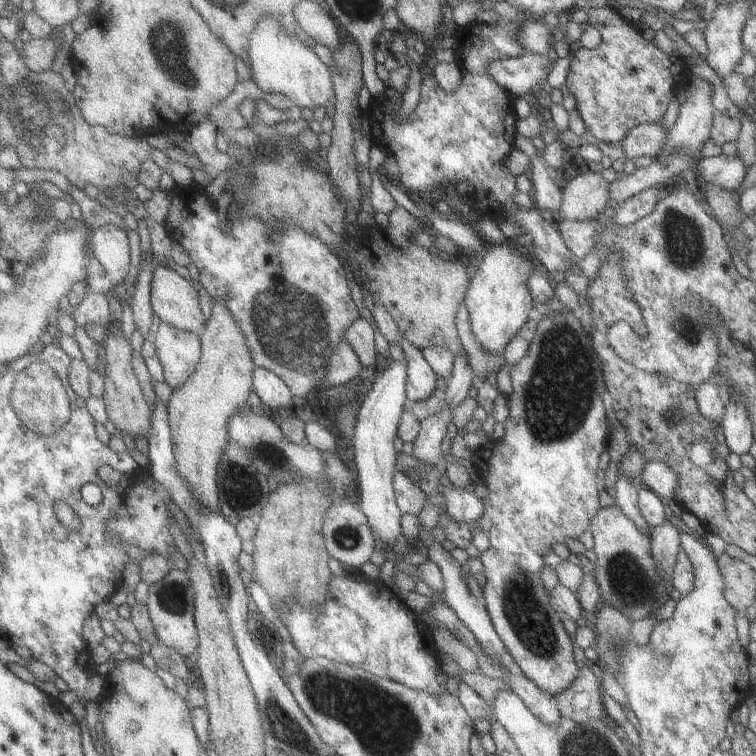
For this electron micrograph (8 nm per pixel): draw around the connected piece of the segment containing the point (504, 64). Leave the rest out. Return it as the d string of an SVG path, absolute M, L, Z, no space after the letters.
M524 52L517 57L508 57L491 62L490 78L516 98L530 93L536 84L544 82L554 62L548 55Z

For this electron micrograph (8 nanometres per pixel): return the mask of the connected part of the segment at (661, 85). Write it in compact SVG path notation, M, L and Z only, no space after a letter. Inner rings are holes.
M597 6L586 11L588 26L593 26L600 32L602 42L592 50L580 48L572 52L564 90L565 93L574 96L576 110L584 121L586 132L602 142L620 144L635 126L642 123L660 122L663 114L668 110L672 98L677 97L682 106L686 100L686 90L680 84L686 63L682 57L664 53L656 48L651 40L645 40L639 27L623 17L619 10L607 6Z

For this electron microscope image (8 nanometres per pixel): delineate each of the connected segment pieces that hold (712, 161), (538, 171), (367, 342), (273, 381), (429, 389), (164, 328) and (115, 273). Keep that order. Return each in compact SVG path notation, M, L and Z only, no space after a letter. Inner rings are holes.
M724 153L715 157L702 157L698 164L694 164L694 171L700 186L714 184L726 190L737 190L746 176L744 162L735 156L726 156Z
M542 157L532 158L530 163L530 181L532 182L531 196L536 210L550 211L558 218L558 208L562 202L562 192L550 177L550 172Z
M362 317L356 322L352 322L348 326L348 330L344 332L343 339L358 354L358 360L360 360L364 368L375 368L378 352L374 346L374 333L374 328Z
M264 367L254 370L254 392L260 397L264 409L279 409L297 403L289 385L280 375Z
M405 339L399 342L406 356L406 396L409 404L426 400L434 395L437 374L424 358L422 351Z
M162 322L156 333L158 352L165 366L166 382L173 390L180 390L202 362L201 335Z
M106 224L95 229L92 237L94 257L104 266L114 285L124 283L130 272L130 238L127 231L118 224Z

